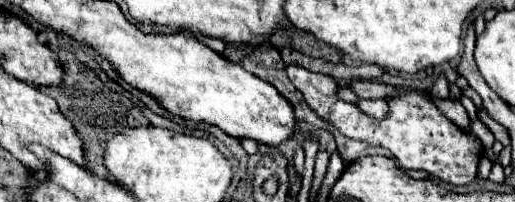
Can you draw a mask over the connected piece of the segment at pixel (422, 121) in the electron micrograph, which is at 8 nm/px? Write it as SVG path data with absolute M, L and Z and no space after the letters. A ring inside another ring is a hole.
M289 64L289 80L305 96L307 104L325 120L333 122L341 134L353 140L363 140L371 146L383 146L393 152L399 166L405 170L425 170L431 176L437 176L451 184L469 184L477 176L477 162L483 154L481 142L463 130L459 130L449 118L445 118L435 106L433 98L421 94L419 90L405 92L401 97L386 99L389 114L383 120L365 116L355 104L347 104L335 96L337 82L331 76L315 74L303 66Z

